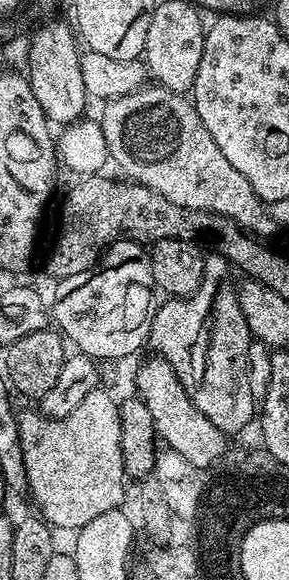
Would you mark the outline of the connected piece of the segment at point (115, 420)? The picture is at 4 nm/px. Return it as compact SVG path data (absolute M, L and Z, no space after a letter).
M105 388L91 392L69 416L52 419L40 411L18 415L29 492L39 506L38 513L52 527L81 528L104 512L118 509L125 498L126 470L121 450L120 410L116 397Z

